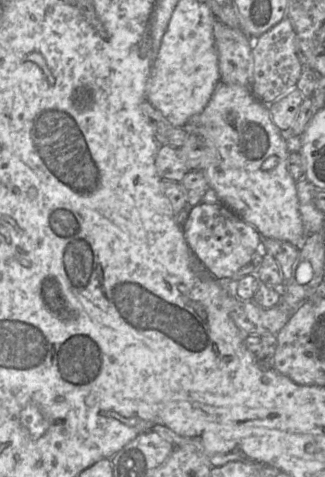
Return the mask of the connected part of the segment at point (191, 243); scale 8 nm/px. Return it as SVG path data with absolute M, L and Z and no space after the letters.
M221 202L200 203L191 208L182 228L185 242L192 254L219 281L229 281L251 262L253 254L262 247L263 238L257 230Z

